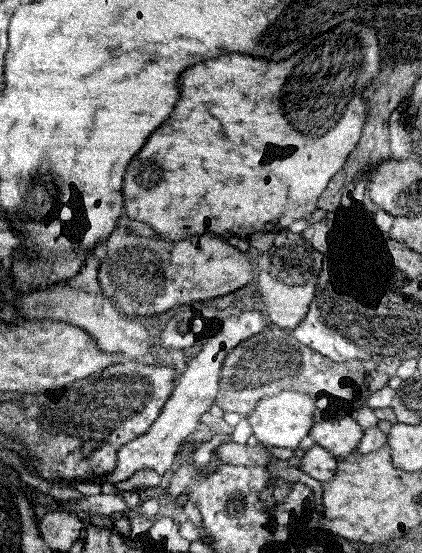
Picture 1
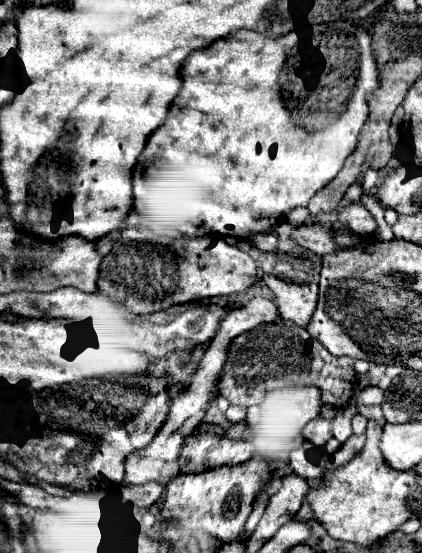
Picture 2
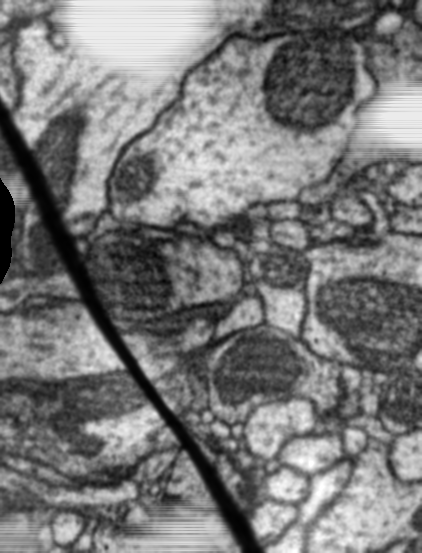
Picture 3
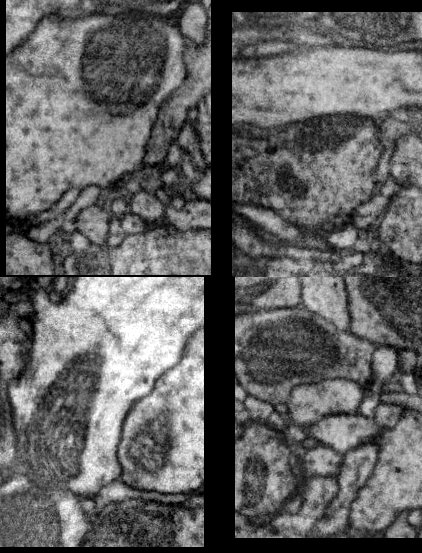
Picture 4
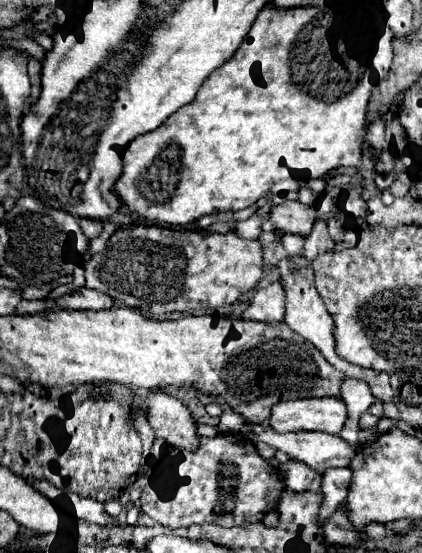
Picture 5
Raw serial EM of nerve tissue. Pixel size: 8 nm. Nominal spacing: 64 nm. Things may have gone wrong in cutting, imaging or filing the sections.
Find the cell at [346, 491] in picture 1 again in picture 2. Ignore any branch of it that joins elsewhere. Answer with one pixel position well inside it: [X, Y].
[367, 501]

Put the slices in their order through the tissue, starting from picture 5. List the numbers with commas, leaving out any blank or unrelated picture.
5, 4, 3, 2, 1

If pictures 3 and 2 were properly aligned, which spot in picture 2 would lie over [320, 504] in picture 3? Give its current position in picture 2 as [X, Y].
[329, 483]

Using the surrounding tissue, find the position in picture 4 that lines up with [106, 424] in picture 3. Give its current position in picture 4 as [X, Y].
[318, 165]

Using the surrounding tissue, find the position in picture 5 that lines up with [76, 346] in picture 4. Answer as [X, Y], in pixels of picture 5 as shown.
[83, 77]

